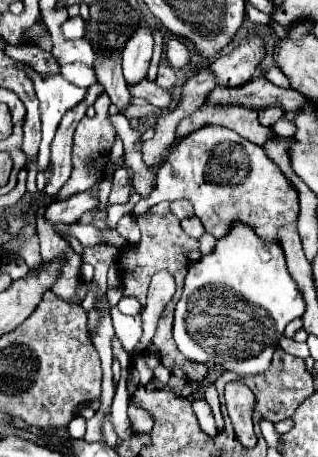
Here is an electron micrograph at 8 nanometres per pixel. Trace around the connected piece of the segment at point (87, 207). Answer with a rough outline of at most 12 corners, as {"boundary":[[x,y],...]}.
{"boundary":[[92,190],[47,205],[49,222],[73,224],[98,204]]}

